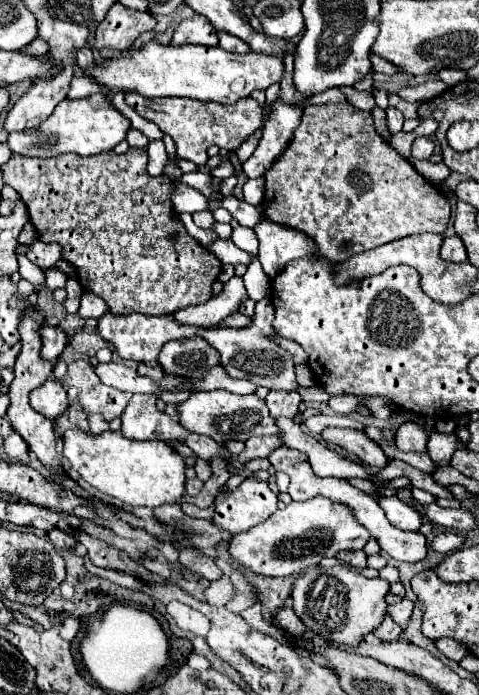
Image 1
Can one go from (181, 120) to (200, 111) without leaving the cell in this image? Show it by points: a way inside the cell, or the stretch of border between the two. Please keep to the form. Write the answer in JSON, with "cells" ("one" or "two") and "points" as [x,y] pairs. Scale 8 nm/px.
{"cells":"one","points":[[192,123]]}

